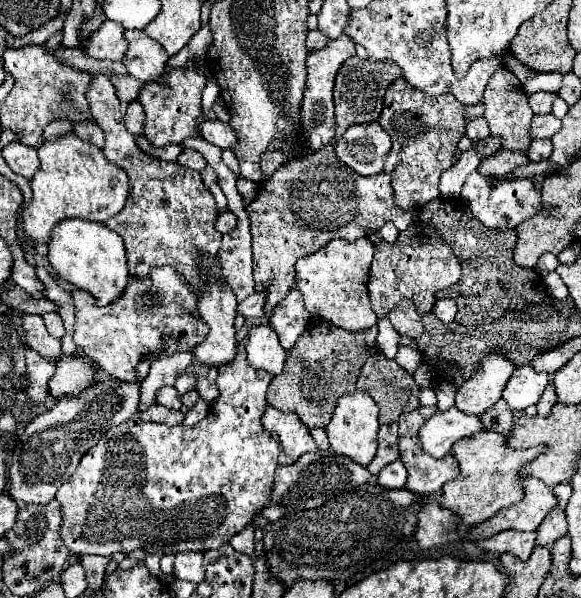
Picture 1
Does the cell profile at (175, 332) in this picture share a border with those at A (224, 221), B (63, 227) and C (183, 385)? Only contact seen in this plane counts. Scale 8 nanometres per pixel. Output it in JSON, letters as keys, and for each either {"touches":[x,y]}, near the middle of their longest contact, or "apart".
{"A":"apart","B":{"touches":[94,296]},"C":"apart"}

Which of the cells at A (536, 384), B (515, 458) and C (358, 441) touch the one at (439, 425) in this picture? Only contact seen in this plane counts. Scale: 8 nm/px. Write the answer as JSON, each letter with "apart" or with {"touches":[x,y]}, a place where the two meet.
{"A":"apart","B":{"touches":[464,439]},"C":"apart"}

